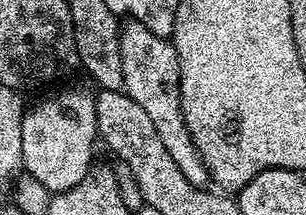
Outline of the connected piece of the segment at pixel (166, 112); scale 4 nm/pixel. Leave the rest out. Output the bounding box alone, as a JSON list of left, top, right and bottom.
[119,21,209,187]

